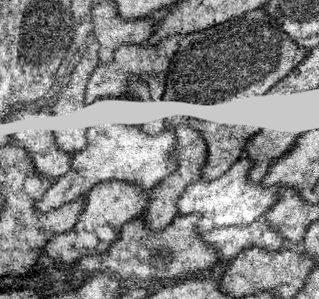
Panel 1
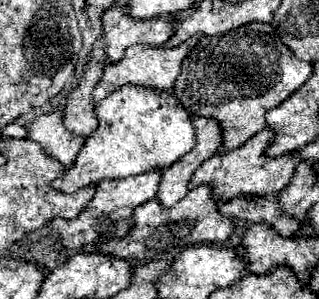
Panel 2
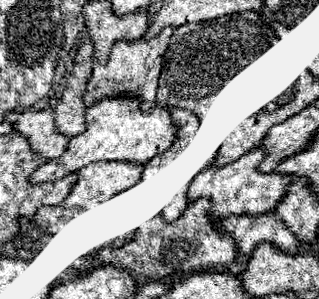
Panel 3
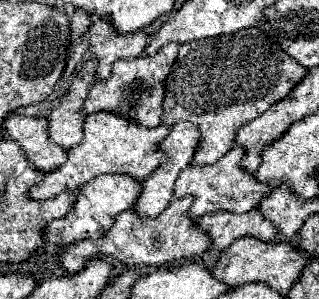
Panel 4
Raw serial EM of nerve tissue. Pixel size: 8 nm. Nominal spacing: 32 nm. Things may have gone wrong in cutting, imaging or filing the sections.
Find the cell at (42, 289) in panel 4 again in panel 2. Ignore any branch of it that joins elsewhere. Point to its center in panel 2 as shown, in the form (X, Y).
(86, 276)

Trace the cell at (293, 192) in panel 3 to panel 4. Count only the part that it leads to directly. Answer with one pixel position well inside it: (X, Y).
(283, 207)

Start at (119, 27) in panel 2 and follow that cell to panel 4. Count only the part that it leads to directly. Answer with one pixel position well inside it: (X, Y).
(109, 46)

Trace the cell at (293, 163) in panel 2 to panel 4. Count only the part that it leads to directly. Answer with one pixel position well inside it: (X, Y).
(225, 186)

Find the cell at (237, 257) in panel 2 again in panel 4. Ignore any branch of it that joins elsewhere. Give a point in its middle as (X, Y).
(164, 296)

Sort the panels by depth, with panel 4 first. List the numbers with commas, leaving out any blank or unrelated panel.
4, 1, 3, 2

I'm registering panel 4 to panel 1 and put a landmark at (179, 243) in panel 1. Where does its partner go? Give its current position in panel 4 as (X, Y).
(177, 224)

